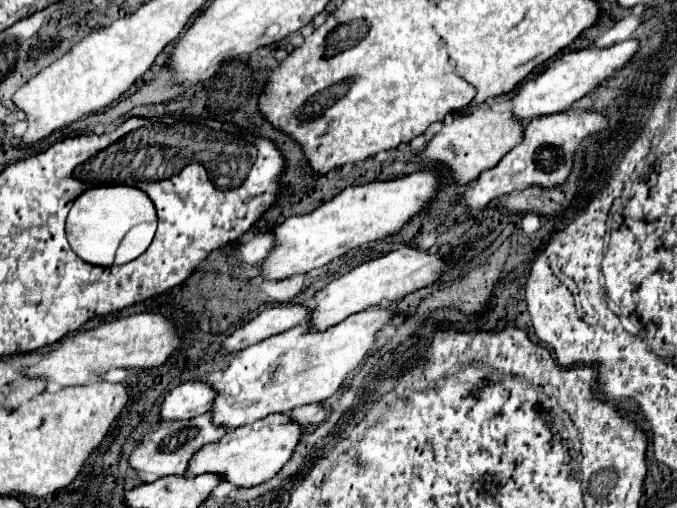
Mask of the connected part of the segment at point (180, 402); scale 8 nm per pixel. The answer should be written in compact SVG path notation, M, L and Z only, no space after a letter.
M188 381L168 393L168 397L162 403L160 417L162 421L198 417L212 409L212 397L216 397L212 385L204 381Z

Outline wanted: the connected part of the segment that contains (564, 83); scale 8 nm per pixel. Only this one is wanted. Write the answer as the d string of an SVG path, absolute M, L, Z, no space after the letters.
M626 39L610 47L586 47L580 51L564 53L562 57L554 59L546 67L546 71L542 71L536 79L528 79L518 87L512 99L514 115L518 119L530 121L540 115L550 115L550 113L570 109L578 99L582 99L584 95L594 91L598 85L608 81L618 69L626 67L632 61L632 57L638 53L638 47L640 47L638 39Z

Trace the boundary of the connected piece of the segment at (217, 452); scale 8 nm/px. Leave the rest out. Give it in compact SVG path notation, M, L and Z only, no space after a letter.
M276 413L268 415L252 425L230 429L218 443L204 445L190 461L188 473L220 473L226 481L236 483L238 487L254 487L272 479L292 457L304 435L304 425L296 425L288 415Z

